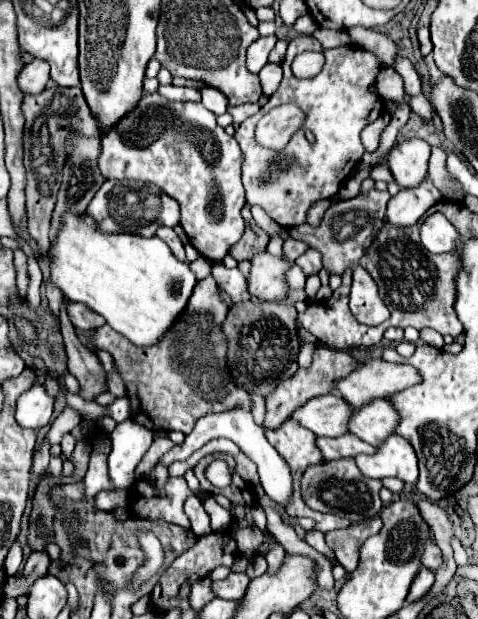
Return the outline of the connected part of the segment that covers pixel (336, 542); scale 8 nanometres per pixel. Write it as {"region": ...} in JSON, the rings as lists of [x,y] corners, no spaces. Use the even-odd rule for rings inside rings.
{"region":[[[376,516],[374,520],[366,520],[360,524],[350,524],[346,530],[332,530],[326,534],[326,544],[334,550],[338,562],[346,572],[354,572],[358,566],[360,546],[372,534],[378,534],[382,528],[382,520]]]}

